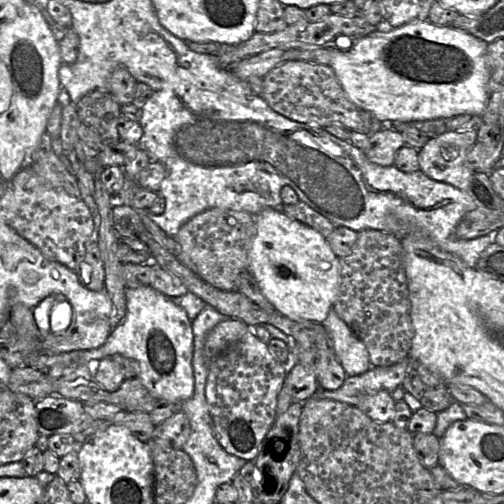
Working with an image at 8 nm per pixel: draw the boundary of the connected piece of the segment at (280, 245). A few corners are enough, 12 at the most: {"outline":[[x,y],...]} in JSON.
{"outline":[[271,207],[248,264],[276,310],[324,323],[341,284],[327,238]]}

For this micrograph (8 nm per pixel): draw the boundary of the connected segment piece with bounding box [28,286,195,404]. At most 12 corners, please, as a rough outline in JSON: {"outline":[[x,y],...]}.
{"outline":[[151,286],[126,288],[126,314],[95,349],[28,365],[121,354],[157,400],[194,394],[192,320]]}

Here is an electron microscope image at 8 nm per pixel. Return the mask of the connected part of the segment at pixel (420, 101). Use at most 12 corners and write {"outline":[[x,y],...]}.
{"outline":[[427,19],[329,65],[385,125],[482,116],[487,42]]}

